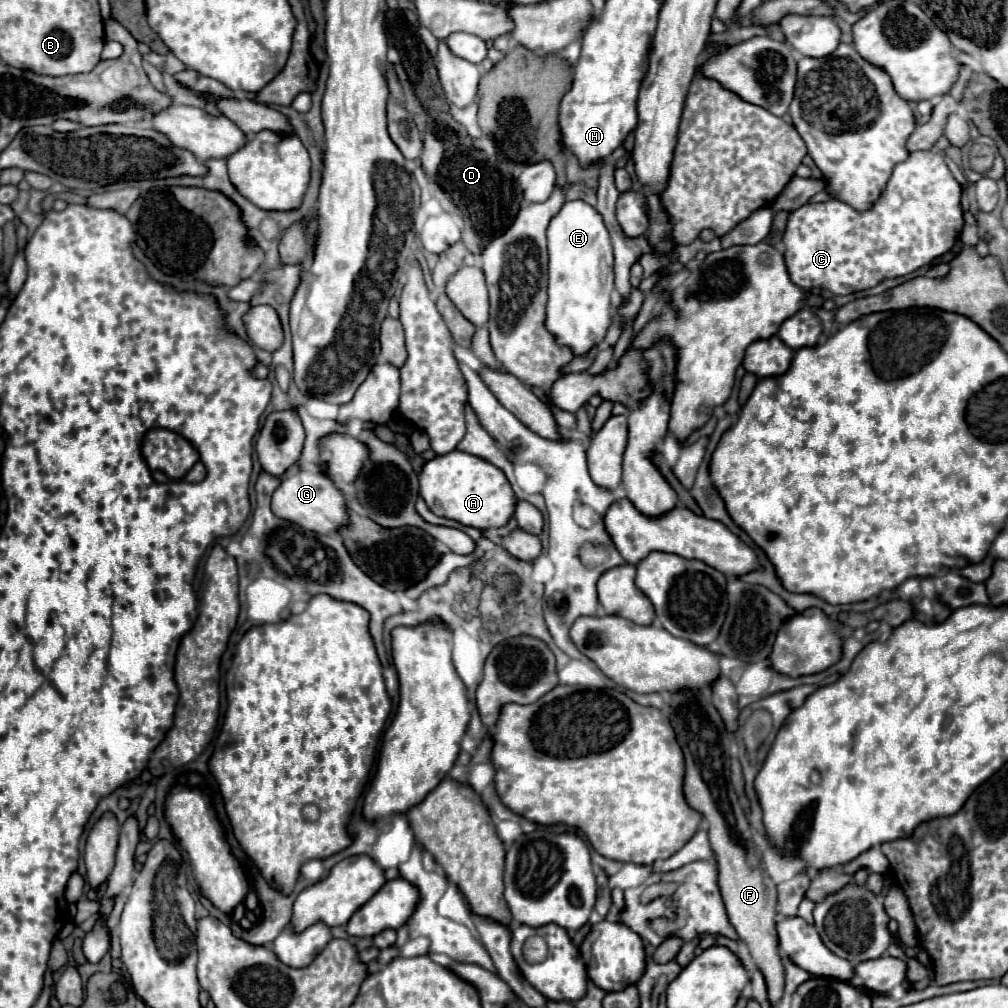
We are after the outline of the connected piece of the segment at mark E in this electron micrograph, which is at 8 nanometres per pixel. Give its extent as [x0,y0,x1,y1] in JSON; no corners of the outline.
[546,199,614,355]

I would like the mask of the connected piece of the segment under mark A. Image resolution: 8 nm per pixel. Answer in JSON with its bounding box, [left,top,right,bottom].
[420,451,516,529]

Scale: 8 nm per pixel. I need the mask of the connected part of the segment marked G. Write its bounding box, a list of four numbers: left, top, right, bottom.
[272,469,348,533]

